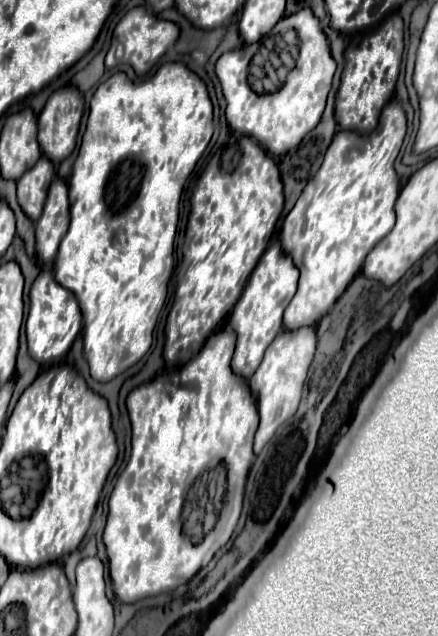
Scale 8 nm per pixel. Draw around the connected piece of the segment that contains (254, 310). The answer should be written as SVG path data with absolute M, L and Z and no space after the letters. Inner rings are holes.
M278 242L270 244L270 248L264 252L258 266L254 268L242 298L234 306L232 316L228 320L230 328L238 336L234 358L232 358L232 370L240 378L250 380L250 376L256 372L266 348L282 332L282 314L284 314L286 306L290 304L292 296L296 294L296 284L298 284L298 268L290 260L290 256L286 256L280 250Z

